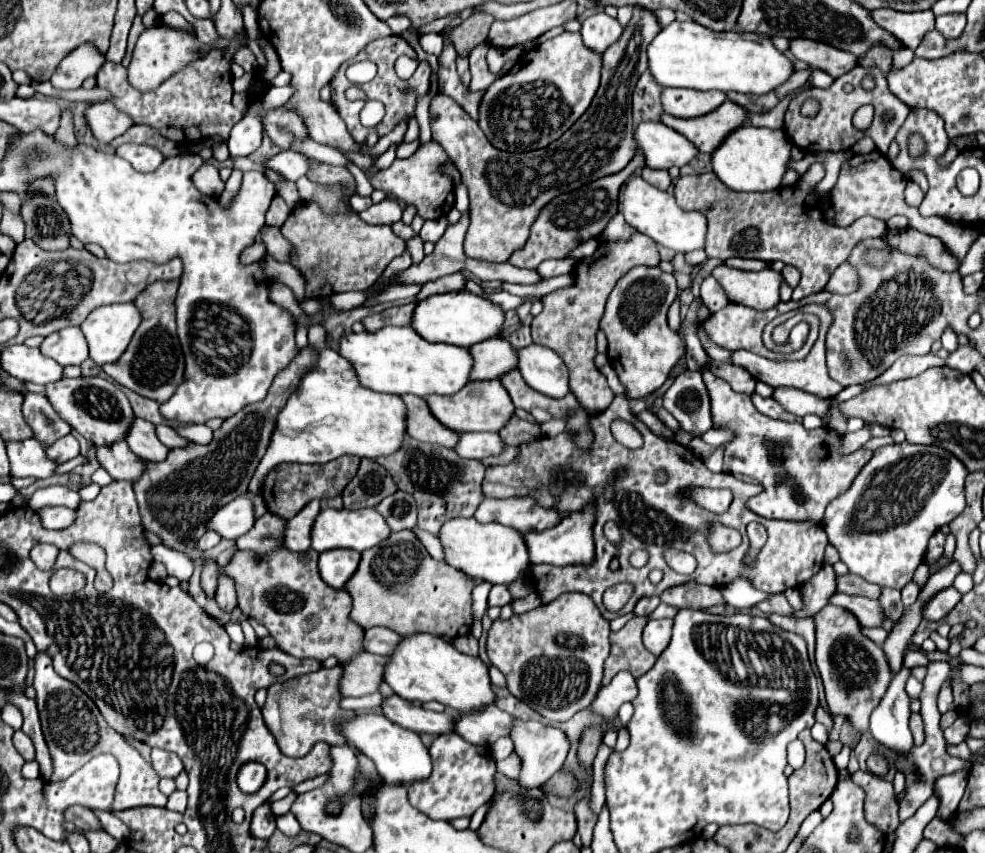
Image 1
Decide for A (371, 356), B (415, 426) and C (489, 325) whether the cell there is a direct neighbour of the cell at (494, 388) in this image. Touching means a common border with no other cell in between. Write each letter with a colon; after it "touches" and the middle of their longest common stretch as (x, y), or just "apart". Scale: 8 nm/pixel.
A: touches (449, 395)
B: touches (438, 418)
C: apart

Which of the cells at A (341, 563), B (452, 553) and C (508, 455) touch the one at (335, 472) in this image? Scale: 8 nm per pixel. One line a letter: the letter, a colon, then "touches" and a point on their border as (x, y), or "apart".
A: apart
B: apart
C: apart

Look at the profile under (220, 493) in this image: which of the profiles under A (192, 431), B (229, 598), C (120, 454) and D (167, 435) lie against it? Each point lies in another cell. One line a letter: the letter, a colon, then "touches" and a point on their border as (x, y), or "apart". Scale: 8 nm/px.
A: touches (205, 444)
B: touches (216, 584)
C: touches (143, 474)
D: touches (180, 448)

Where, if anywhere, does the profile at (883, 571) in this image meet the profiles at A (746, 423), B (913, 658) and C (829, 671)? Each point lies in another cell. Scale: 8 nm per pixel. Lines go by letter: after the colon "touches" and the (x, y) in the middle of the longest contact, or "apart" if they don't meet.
A: touches (847, 488)
B: apart
C: apart

